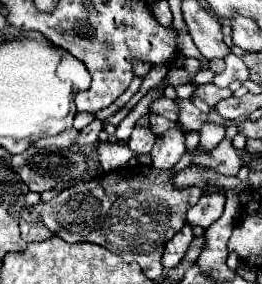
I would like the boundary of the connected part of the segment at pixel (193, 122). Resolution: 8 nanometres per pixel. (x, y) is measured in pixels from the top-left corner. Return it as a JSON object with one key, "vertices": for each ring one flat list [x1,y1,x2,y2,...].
{"vertices":[[177,99,177,105,181,107,179,125,183,129,195,129,195,131,199,131,205,123,217,123,221,127,225,127,225,123,227,123,227,119,217,115,217,111,213,111,213,109,209,113,201,113,189,99]]}

